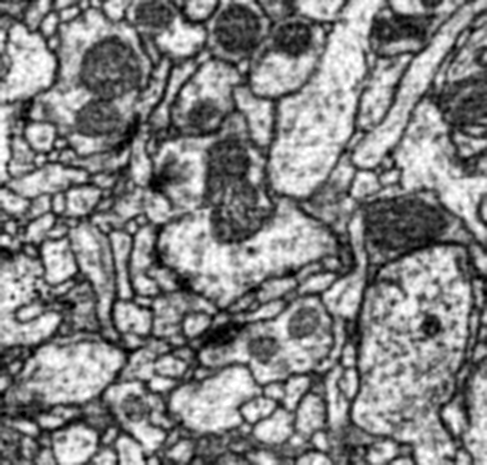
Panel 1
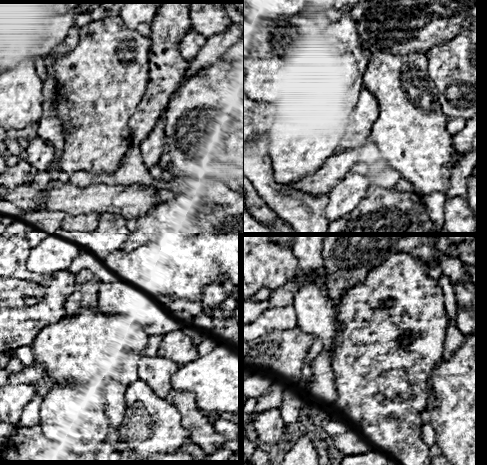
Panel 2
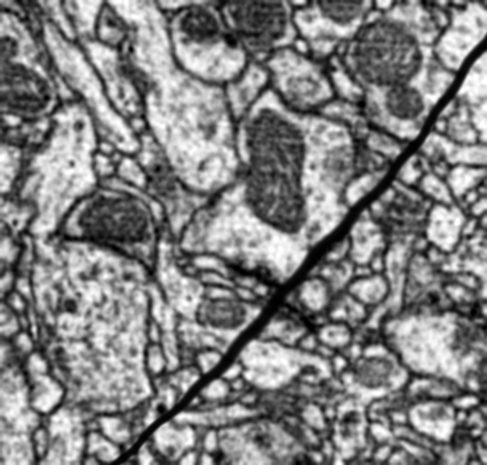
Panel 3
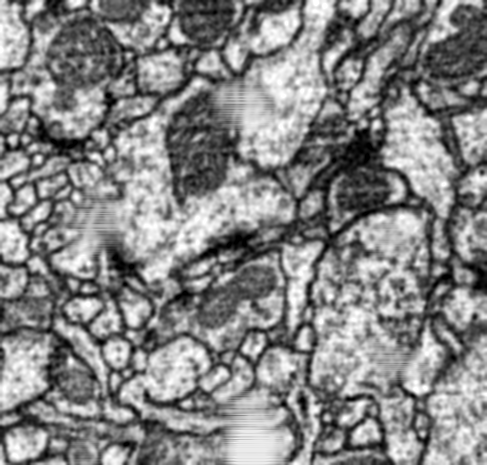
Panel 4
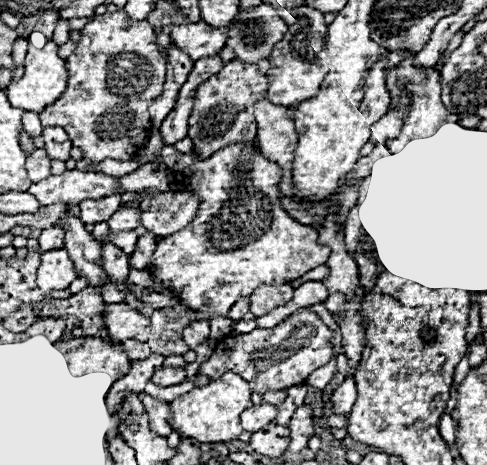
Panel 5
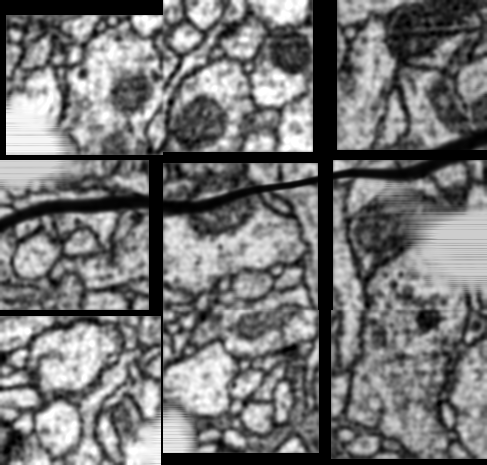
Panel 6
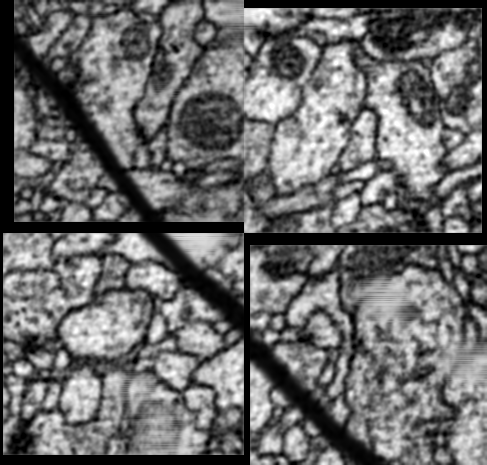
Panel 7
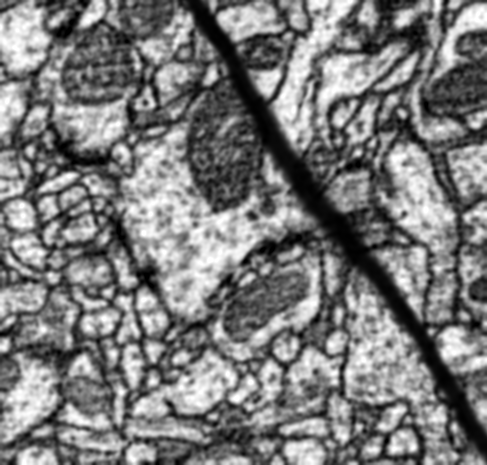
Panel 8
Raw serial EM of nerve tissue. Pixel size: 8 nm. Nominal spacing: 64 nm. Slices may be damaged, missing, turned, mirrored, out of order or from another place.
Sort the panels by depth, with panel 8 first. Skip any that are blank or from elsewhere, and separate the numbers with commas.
8, 4, 3, 1, 5, 6, 2, 7

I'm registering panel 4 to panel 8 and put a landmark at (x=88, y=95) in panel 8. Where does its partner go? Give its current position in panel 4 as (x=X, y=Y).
(x=71, y=82)

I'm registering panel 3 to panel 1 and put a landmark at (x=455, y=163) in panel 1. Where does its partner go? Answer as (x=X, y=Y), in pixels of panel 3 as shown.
(x=42, y=154)

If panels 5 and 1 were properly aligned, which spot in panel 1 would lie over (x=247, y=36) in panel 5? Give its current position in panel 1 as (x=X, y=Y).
(x=230, y=31)

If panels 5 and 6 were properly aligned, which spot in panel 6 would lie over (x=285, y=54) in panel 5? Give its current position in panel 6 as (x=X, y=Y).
(x=268, y=57)

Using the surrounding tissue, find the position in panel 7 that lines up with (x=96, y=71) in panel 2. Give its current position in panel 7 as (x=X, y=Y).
(x=103, y=62)

